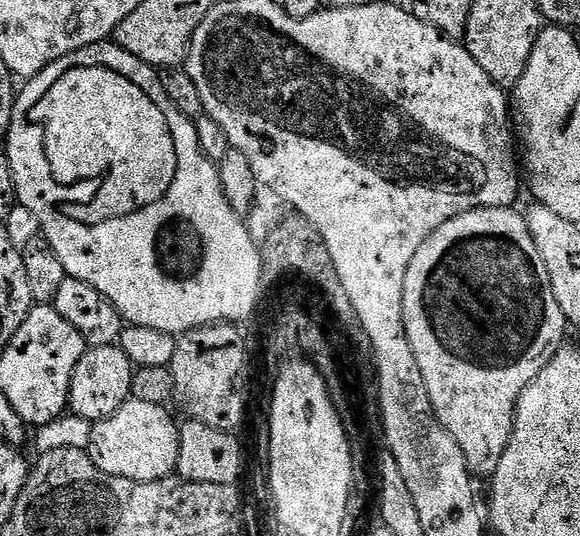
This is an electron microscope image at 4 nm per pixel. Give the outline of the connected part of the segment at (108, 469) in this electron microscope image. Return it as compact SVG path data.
M131 401L123 406L121 406L113 415L114 411L111 414L104 415L94 422L95 425L91 429L91 461L100 469L100 474L103 474L106 478L123 478L126 481L139 481L139 482L151 482L162 480L165 476L165 463L169 461L169 449L167 453L167 431L165 429L165 423L163 421L162 411L155 407L153 404L147 401Z

